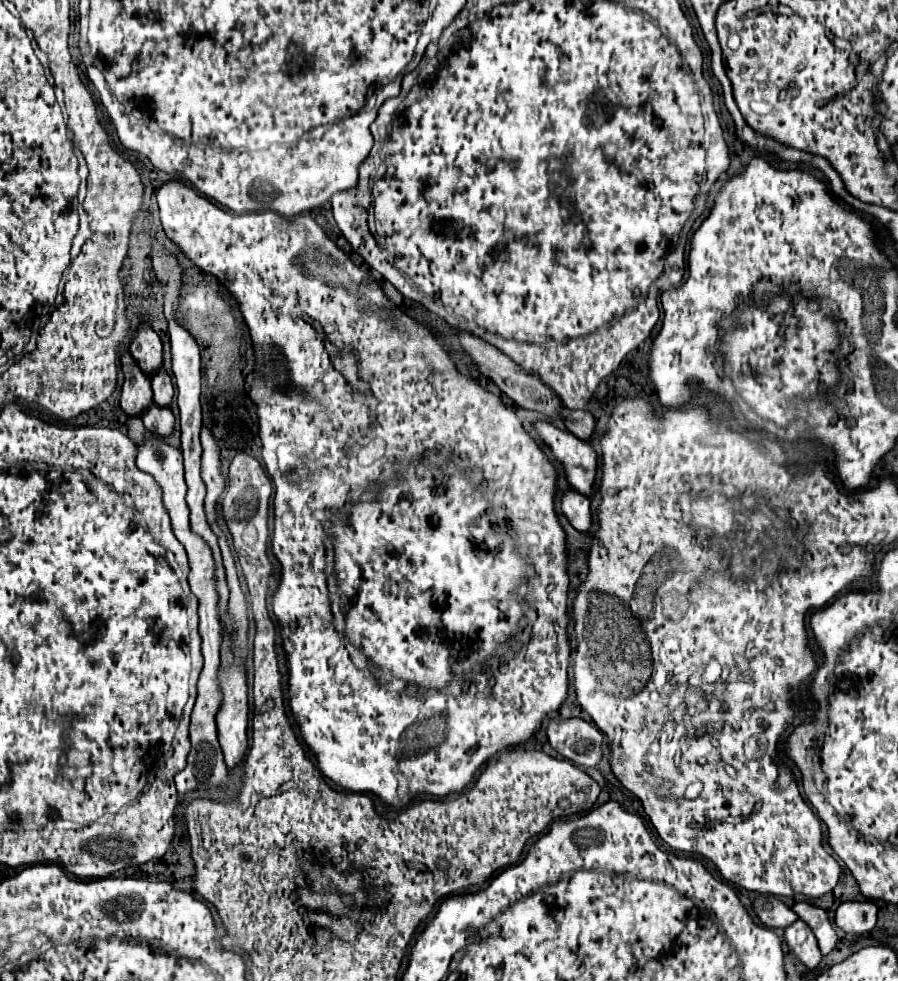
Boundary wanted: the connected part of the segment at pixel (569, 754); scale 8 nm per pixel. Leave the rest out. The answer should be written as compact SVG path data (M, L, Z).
M552 718L546 726L550 746L580 766L598 766L602 758L602 732L582 718Z

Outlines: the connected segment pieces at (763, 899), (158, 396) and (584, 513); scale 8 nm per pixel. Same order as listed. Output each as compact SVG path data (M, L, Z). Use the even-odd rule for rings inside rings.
M758 896L752 902L752 908L758 916L758 920L768 928L786 928L790 926L798 916L776 896Z
M164 366L152 372L152 392L154 392L154 402L170 406L172 394L174 394L174 386L172 386L172 378L166 372Z
M568 488L562 492L562 512L568 518L568 522L580 530L588 532L592 520L590 520L590 500L588 496L580 494L574 488Z

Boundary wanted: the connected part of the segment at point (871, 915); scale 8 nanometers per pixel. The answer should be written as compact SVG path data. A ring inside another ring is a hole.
M870 900L842 902L836 910L836 926L850 934L864 934L876 924L876 904Z

